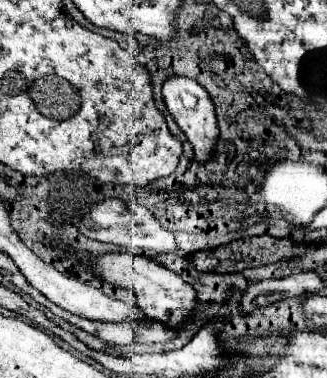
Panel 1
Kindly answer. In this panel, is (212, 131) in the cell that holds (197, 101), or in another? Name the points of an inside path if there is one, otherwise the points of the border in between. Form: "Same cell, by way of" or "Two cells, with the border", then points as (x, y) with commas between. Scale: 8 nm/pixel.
Same cell, by way of (209, 115)

